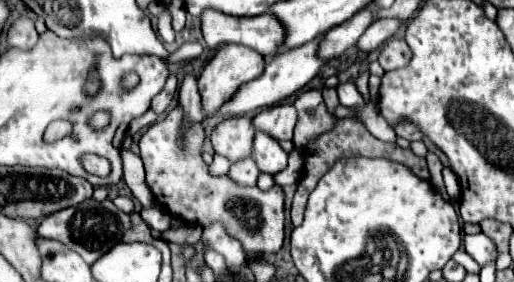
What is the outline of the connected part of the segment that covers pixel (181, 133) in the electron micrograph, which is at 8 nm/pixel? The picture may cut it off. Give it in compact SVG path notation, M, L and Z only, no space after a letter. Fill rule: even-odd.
M180 103L166 115L164 121L152 125L140 139L140 157L146 169L146 185L156 203L172 213L182 223L198 223L208 227L222 223L230 237L238 239L246 257L278 253L284 243L284 191L280 185L262 191L260 187L246 187L234 183L228 175L212 175L202 159L204 143L202 123L184 121Z

